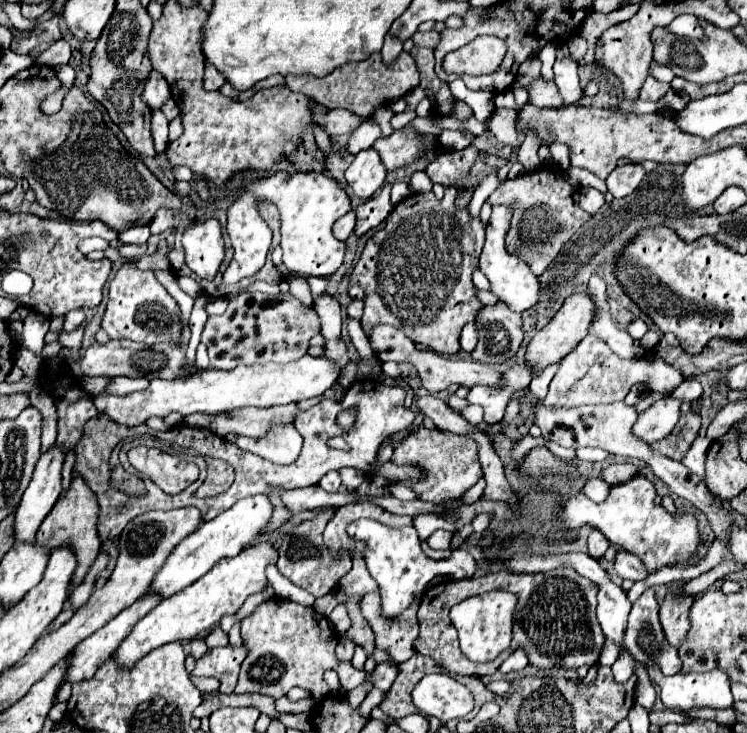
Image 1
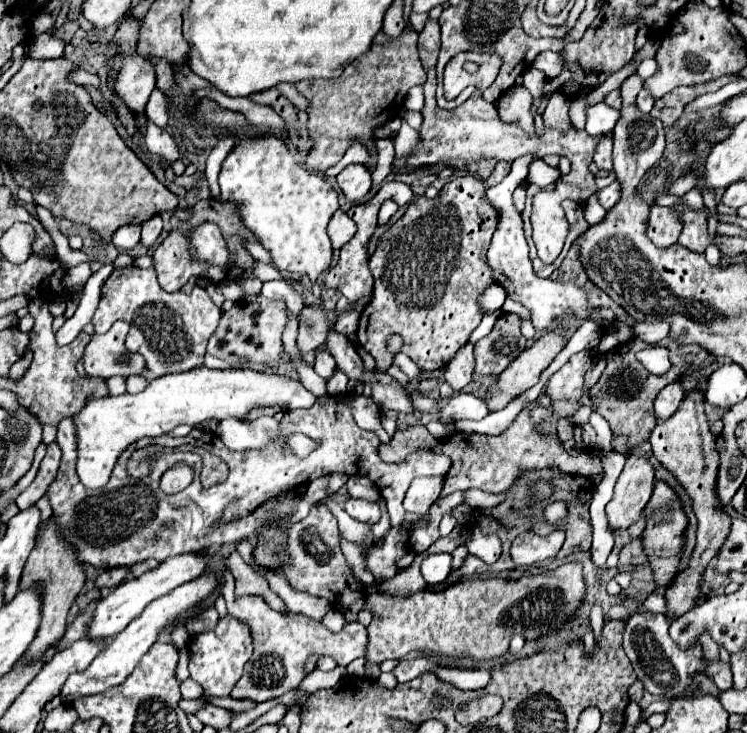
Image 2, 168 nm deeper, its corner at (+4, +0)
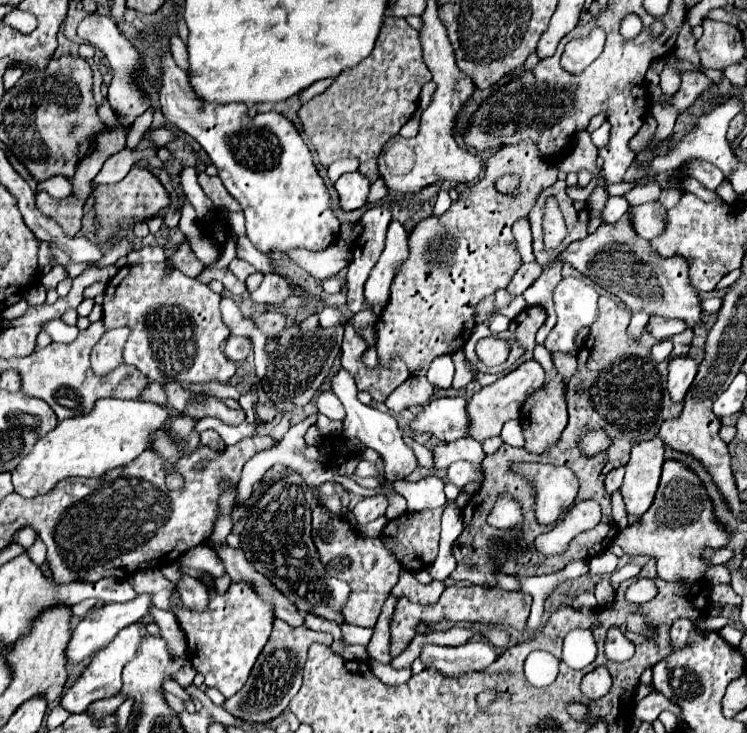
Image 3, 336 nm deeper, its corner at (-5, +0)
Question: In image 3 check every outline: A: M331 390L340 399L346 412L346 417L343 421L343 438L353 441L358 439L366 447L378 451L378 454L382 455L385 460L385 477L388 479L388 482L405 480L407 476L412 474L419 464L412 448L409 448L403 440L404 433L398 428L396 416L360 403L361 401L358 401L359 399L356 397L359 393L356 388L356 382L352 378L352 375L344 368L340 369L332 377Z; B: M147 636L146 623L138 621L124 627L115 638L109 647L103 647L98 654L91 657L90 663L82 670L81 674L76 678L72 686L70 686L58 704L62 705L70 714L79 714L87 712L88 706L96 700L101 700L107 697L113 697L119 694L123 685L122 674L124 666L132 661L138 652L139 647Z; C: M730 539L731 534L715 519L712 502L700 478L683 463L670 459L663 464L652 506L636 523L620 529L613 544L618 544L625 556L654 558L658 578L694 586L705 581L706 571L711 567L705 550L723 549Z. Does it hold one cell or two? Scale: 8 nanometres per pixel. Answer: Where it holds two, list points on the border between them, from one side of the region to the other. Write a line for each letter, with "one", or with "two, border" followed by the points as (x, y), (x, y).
A: one
B: one
C: one

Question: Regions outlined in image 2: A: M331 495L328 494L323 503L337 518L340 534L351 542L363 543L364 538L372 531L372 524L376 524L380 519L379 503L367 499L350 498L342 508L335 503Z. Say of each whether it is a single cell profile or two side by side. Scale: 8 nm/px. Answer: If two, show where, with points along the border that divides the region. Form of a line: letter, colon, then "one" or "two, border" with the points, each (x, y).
A: two, border (343, 509), (356, 520), (371, 524)

